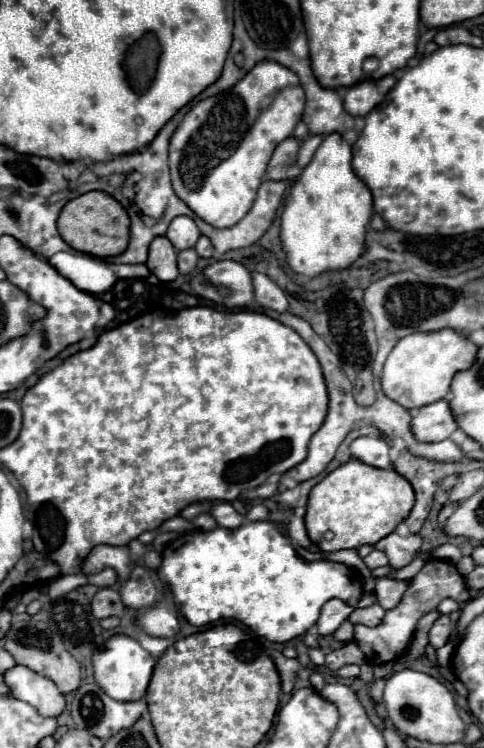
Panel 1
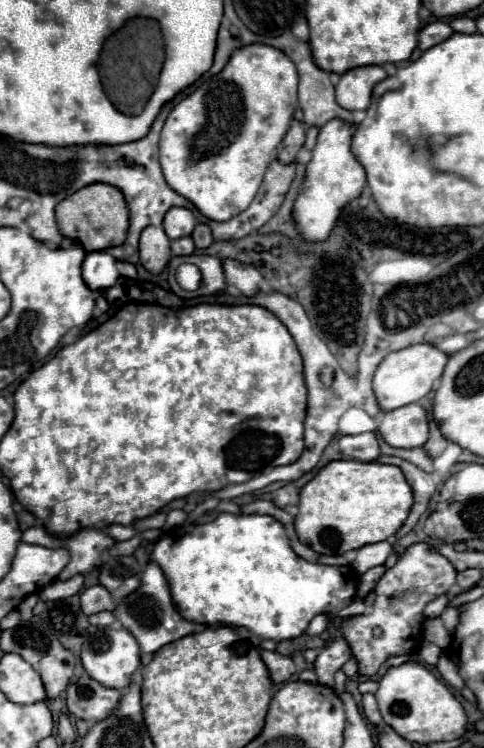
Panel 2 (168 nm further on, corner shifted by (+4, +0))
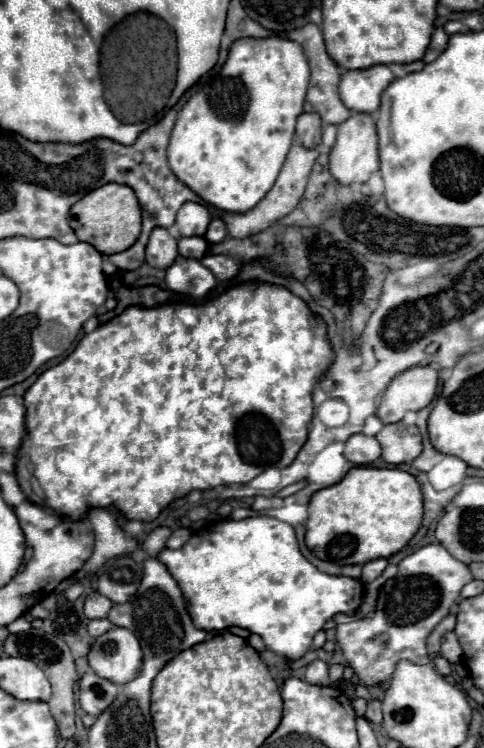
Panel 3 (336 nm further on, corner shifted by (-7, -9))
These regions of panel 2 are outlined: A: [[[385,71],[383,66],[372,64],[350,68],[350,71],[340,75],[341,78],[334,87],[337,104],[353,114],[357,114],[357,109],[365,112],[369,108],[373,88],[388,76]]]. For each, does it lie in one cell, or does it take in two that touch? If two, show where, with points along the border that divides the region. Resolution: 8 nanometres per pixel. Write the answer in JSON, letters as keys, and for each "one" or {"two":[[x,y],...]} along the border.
{"A":"one"}

